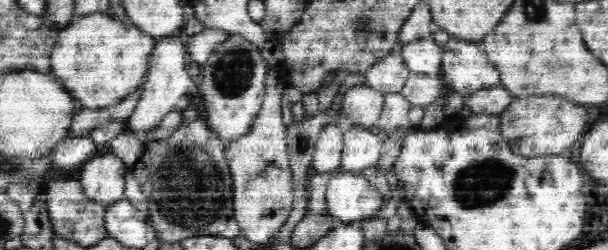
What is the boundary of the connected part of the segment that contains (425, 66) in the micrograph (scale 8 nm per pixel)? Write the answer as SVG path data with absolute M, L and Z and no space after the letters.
M432 35L402 47L401 56L407 69L423 74L439 73L442 69L443 47L435 44Z

